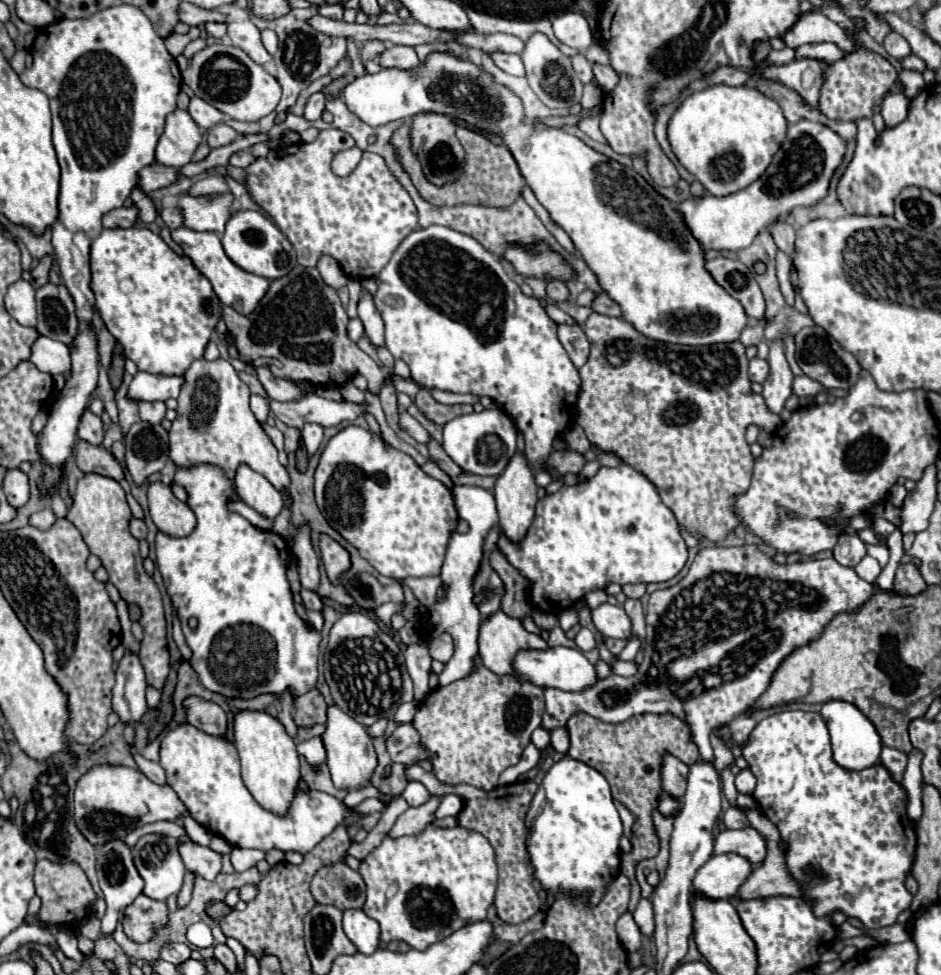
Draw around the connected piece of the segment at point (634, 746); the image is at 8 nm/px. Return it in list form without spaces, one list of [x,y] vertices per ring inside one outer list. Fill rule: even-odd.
[[[586,712],[574,714],[568,724],[570,732],[570,750],[568,756],[596,768],[608,780],[614,800],[622,802],[636,818],[640,818],[640,830],[632,830],[634,850],[628,856],[622,856],[622,874],[630,878],[632,896],[628,910],[634,912],[640,900],[640,886],[636,882],[636,864],[648,858],[654,858],[660,852],[660,840],[652,822],[652,812],[658,808],[658,798],[662,794],[662,756],[672,754],[684,764],[692,766],[700,760],[698,746],[692,740],[690,726],[678,716],[666,714],[636,714],[622,724],[606,724]]]

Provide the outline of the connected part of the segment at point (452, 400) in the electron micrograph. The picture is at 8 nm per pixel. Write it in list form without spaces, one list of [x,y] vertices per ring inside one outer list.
[[[430,388],[430,394],[440,404],[476,404],[480,400],[478,396],[454,394],[454,392],[444,392],[444,390],[434,390],[434,388]]]

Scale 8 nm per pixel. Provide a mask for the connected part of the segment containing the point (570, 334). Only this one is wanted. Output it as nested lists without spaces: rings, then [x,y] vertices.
[[[558,324],[558,340],[566,348],[566,352],[576,368],[586,364],[590,344],[588,344],[584,330],[578,324]]]

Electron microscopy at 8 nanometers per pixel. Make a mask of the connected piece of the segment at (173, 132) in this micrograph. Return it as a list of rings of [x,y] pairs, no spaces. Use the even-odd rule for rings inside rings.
[[[176,108],[166,116],[164,134],[156,148],[156,162],[182,168],[188,164],[202,140],[202,132],[186,110]]]

